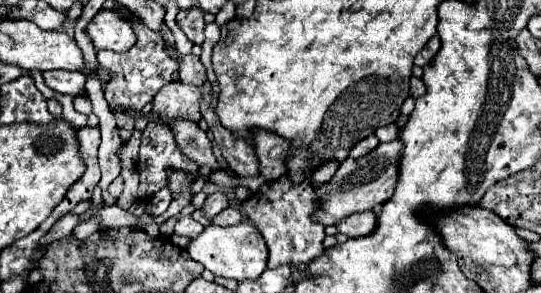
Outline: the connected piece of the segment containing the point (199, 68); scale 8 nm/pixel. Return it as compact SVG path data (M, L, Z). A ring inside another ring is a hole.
M176 53L176 59L180 61L180 81L182 83L190 83L190 85L200 85L206 79L206 67L202 65L202 61L196 55L180 55Z

